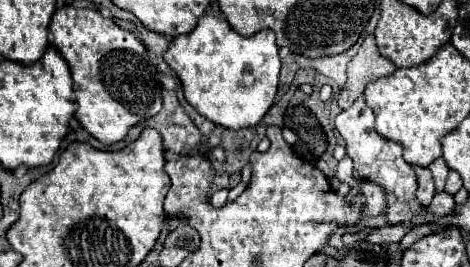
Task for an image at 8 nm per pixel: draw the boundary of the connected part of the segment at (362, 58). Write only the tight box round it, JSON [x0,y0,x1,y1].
[337,37,397,109]

